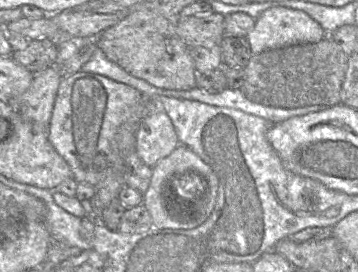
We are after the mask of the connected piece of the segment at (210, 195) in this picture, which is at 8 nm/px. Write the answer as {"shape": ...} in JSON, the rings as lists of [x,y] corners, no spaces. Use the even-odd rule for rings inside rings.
{"shape":[[[187,146],[177,148],[160,160],[153,168],[148,190],[143,204],[148,210],[154,228],[189,230],[203,224],[211,215],[218,193],[218,181],[211,168]],[[173,180],[178,180],[183,188],[189,188],[189,201],[181,194],[171,192]]]}

